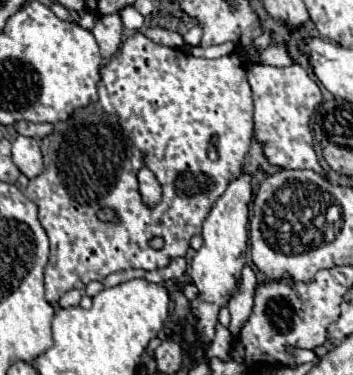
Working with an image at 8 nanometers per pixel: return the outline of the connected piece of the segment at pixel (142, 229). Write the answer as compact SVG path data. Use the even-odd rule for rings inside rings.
M136 32L134 36L130 36L122 44L120 54L116 58L112 58L112 62L108 62L102 68L102 80L100 80L98 90L100 90L100 100L96 104L90 104L88 108L80 108L72 114L72 118L54 124L54 132L40 142L42 156L44 156L44 172L40 176L36 176L34 180L30 180L28 188L24 190L24 196L38 206L38 220L40 220L42 228L46 230L46 234L50 238L50 258L48 258L48 264L46 264L46 270L44 270L46 300L50 304L56 304L60 300L60 296L64 292L72 290L72 288L84 288L92 280L102 282L112 272L128 270L128 268L158 270L158 268L168 266L170 260L174 260L178 256L186 256L186 252L190 248L190 238L194 234L202 232L202 224L204 224L206 216L210 214L210 208L212 208L214 200L218 200L218 196L222 196L222 192L228 188L230 180L236 180L242 174L244 160L246 160L246 154L248 154L248 148L250 148L250 140L252 140L252 130L254 130L254 126L252 126L252 112L254 112L252 92L250 92L250 84L246 80L242 60L236 54L228 54L228 56L222 56L222 58L216 58L216 60L194 58L180 48L168 48L168 46L154 44L144 34ZM212 140L216 140L214 148L218 152L218 160L210 160L210 156L208 156L208 148L210 148ZM144 164L152 170L158 184L162 186L162 200L156 206L146 206L142 202L142 196L140 196L140 190L138 190L136 174ZM102 208L112 208L116 212L116 222L98 220L96 212L102 210ZM156 236L160 236L164 240L164 246L158 252L150 252L150 240L156 238Z

